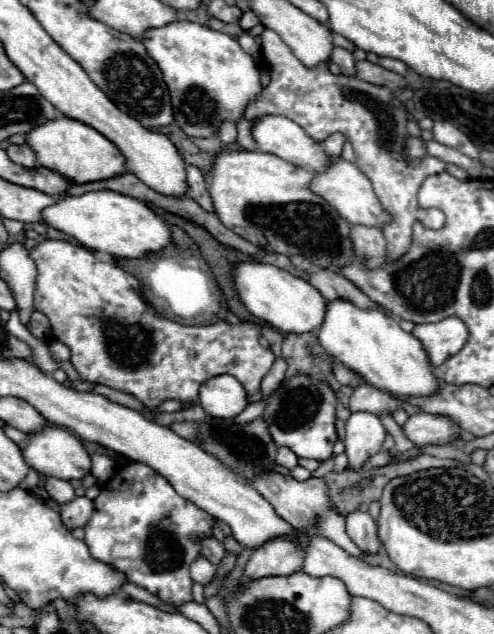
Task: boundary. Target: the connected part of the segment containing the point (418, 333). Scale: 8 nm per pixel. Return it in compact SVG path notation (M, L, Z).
M453 316L435 324L417 324L411 334L423 344L431 366L439 366L449 356L457 354L469 338L465 324Z

